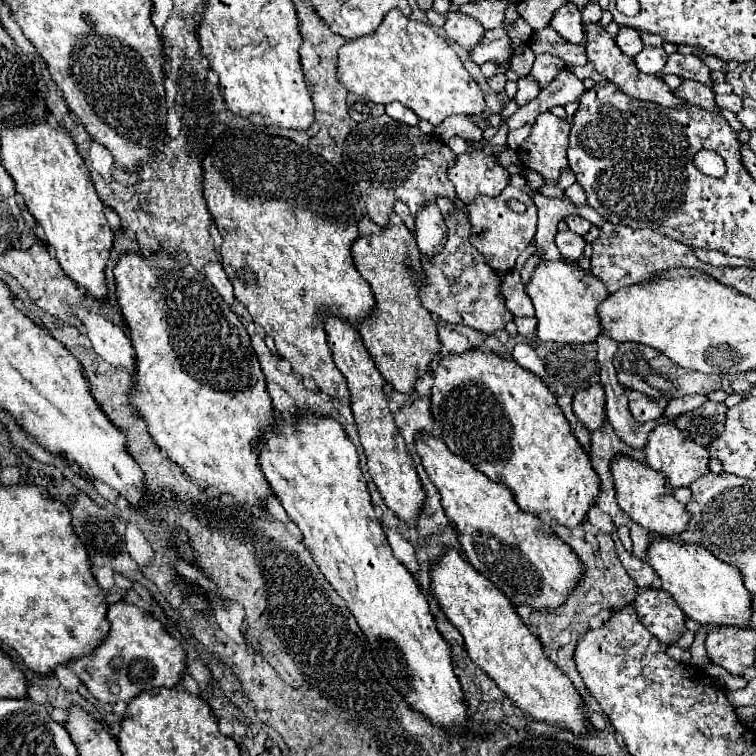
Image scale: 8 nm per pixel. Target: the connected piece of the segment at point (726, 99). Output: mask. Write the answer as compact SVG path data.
M716 94L716 104L722 110L730 110L730 112L740 112L742 110L742 98L736 94Z

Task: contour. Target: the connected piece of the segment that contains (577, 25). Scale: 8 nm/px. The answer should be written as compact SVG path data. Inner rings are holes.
M566 4L560 10L554 12L552 24L550 24L564 40L568 42L584 42L584 24L582 24L582 12L576 4Z

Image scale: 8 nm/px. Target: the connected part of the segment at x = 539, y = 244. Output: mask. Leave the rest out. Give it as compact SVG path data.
M526 188L526 192L532 196L532 200L536 202L536 208L538 208L538 228L536 228L536 236L534 236L534 246L536 246L536 254L540 256L540 260L542 260L542 262L544 262L544 260L564 260L564 262L568 262L568 264L572 264L572 266L581 268L578 262L566 260L566 258L560 256L560 252L558 252L556 244L554 244L554 236L556 236L556 226L558 226L558 222L564 220L564 218L570 216L570 214L576 214L576 212L582 212L582 216L584 216L588 222L592 222L594 226L598 226L598 228L600 228L602 224L606 224L608 220L600 218L598 212L592 210L592 208L588 208L588 206L574 206L566 196L564 196L564 198L546 198L546 196L538 194L538 192L532 192L530 188Z

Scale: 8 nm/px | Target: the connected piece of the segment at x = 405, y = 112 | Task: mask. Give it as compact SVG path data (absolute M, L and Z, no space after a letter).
M400 102L386 104L386 114L388 114L390 118L398 120L398 122L404 122L404 124L408 124L408 126L416 126L416 124L418 124L418 116L416 116L416 114L414 114L410 108L402 106Z

